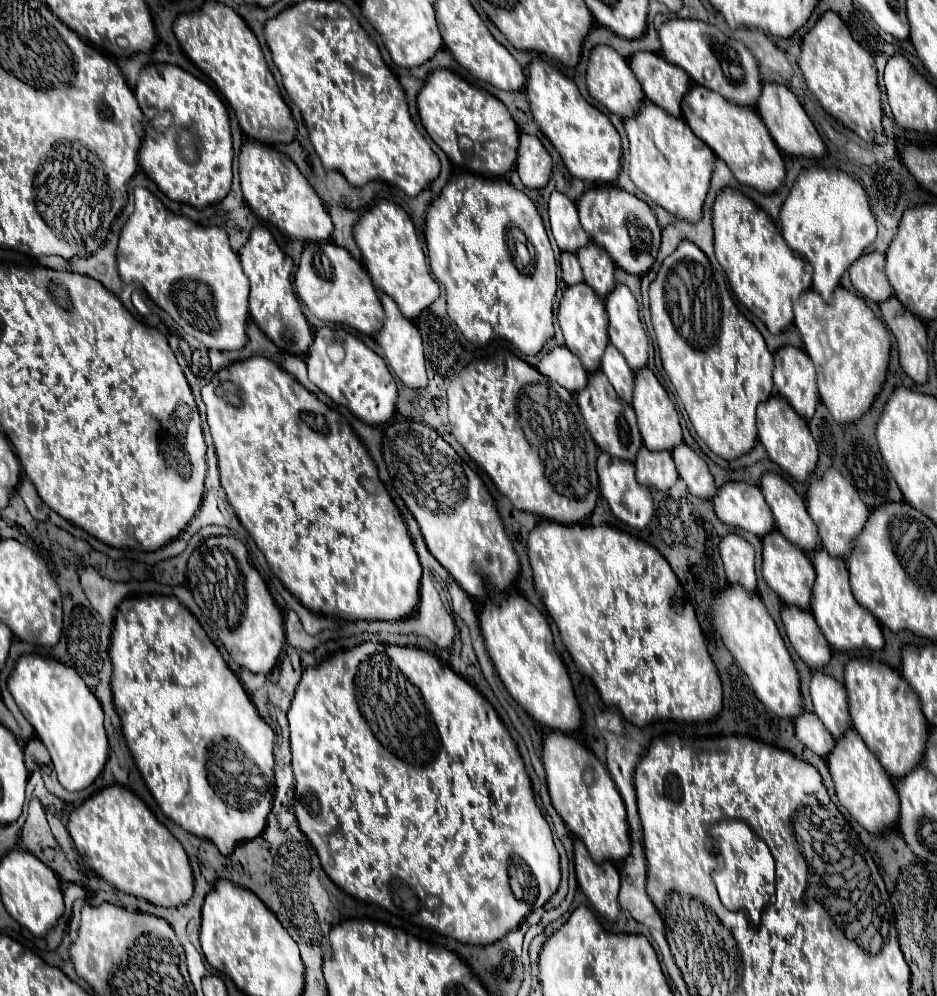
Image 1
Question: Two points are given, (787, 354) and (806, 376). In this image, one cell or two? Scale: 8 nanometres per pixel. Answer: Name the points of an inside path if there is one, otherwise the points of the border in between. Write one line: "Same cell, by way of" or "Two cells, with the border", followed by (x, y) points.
Same cell, by way of (802, 376)

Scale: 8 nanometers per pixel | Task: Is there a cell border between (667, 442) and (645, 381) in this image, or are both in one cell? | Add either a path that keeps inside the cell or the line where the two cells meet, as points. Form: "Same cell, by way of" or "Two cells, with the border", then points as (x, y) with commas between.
Same cell, by way of (664, 439)

